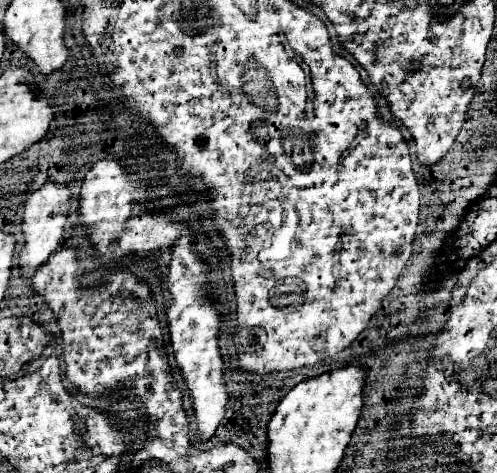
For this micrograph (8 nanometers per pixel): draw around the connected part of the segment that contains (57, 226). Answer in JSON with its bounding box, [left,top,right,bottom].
[18,181,72,282]

